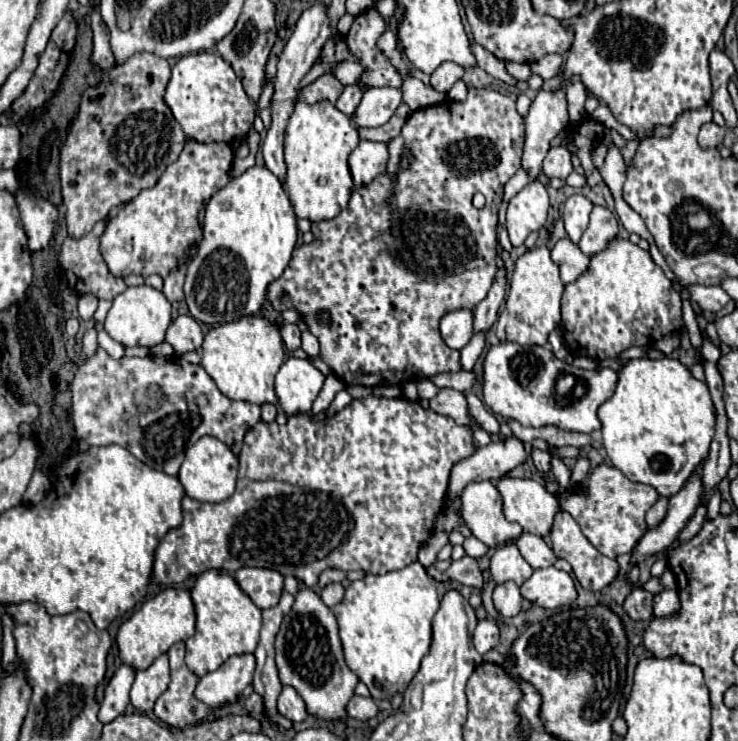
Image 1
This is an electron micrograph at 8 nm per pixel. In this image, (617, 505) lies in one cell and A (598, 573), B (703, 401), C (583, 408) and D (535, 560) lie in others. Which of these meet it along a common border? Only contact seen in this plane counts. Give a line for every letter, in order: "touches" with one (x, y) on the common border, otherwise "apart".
A: touches (586, 536)
B: touches (633, 480)
C: apart
D: apart

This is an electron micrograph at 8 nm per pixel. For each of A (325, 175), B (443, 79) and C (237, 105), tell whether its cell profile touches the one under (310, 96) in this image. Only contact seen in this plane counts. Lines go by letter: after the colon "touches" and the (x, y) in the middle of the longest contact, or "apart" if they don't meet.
A: touches (316, 101)
B: apart
C: apart

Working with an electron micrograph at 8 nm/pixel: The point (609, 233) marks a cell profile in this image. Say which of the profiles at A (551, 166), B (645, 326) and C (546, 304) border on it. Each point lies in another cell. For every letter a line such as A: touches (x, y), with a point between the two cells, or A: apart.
A: apart
B: touches (605, 248)
C: apart

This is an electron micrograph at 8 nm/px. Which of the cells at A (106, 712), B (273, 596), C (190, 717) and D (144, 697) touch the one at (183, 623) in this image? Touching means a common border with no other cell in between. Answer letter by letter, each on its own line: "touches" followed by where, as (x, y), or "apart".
A: touches (130, 666)
B: apart
C: touches (174, 643)
D: touches (152, 663)

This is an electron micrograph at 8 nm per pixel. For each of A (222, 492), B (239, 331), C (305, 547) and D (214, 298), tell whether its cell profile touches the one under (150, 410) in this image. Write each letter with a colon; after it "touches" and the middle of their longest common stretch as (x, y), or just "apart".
A: touches (196, 441)
B: touches (222, 392)
C: touches (250, 429)
D: apart

